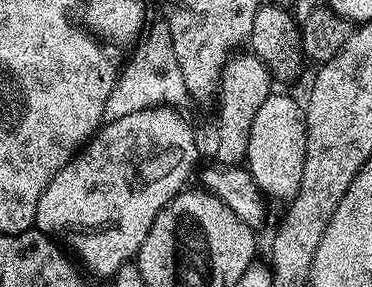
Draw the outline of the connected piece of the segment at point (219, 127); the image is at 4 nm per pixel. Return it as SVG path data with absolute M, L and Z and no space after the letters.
M244 52L229 61L228 66L224 68L224 74L220 76L218 90L220 114L216 117L216 157L220 160L217 162L224 167L239 166L247 158L250 127L254 127L254 115L258 115L258 107L262 107L262 103L266 103L266 99L274 92L274 78L268 72L268 68L251 52Z

